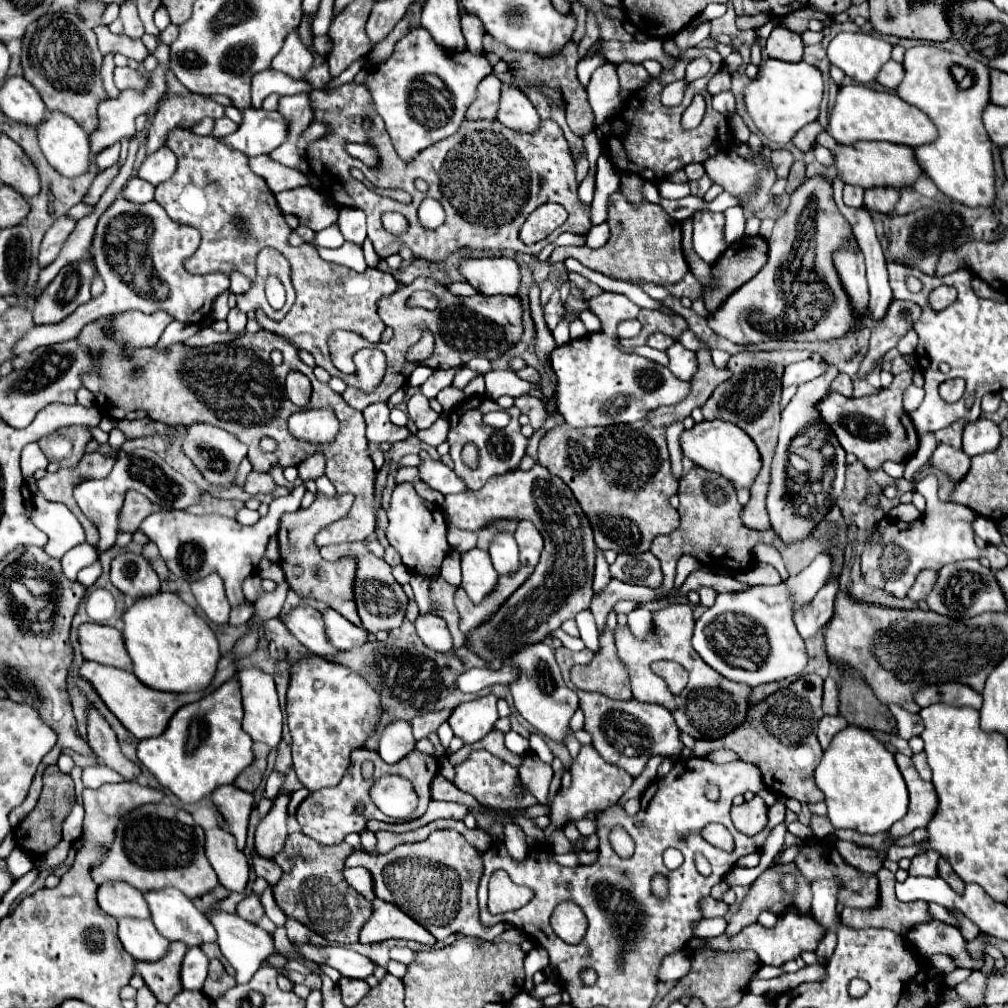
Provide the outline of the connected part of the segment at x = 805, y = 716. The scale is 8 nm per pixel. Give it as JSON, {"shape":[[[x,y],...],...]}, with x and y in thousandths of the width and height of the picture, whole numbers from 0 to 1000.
{"shape":[[[807,668],[799,670],[793,676],[787,676],[783,682],[765,688],[761,693],[745,697],[737,719],[721,727],[721,731],[689,735],[688,747],[693,749],[693,741],[725,743],[733,749],[735,755],[747,757],[755,765],[761,785],[765,785],[769,791],[791,793],[793,797],[803,799],[813,797],[816,795],[816,787],[809,781],[807,763],[813,759],[816,749],[816,743],[809,729],[811,717],[816,711],[814,686],[816,674]]]}

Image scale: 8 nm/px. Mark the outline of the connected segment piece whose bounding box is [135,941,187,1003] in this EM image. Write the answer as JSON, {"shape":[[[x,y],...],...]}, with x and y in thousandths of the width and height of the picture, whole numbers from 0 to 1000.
{"shape":[[[174,934],[168,936],[166,949],[160,949],[158,953],[136,953],[134,963],[142,969],[144,977],[150,981],[156,993],[168,995],[182,981],[178,973],[178,963],[184,945],[186,938]]]}

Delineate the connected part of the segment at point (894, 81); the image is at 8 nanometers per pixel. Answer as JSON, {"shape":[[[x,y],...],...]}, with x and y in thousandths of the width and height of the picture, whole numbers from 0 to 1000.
{"shape":[[[884,59],[884,61],[880,61],[880,64],[876,64],[876,68],[872,70],[872,76],[868,80],[880,88],[890,88],[894,78],[896,78],[896,64]]]}

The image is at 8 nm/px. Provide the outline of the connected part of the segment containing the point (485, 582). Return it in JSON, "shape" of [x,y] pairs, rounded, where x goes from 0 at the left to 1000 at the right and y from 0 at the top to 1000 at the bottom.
{"shape":[[[473,543],[457,551],[457,568],[459,568],[457,582],[461,584],[461,588],[469,598],[479,596],[479,592],[483,592],[491,584],[495,574],[495,570],[487,561],[485,549]]]}

